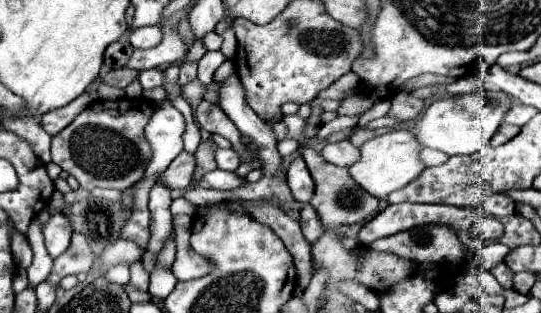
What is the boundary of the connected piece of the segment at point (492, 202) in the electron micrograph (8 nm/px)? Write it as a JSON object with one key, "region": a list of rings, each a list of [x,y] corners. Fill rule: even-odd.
{"region":[[[489,195],[483,209],[493,217],[503,217],[503,215],[515,213],[515,203],[505,195]]]}

